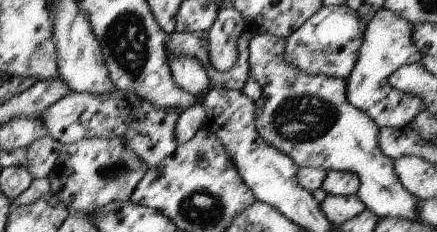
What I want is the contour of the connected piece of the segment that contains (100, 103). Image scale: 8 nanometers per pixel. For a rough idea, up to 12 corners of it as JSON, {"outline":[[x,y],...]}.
{"outline":[[69,91],[37,117],[62,145],[122,136],[149,168],[180,111],[132,92]]}

